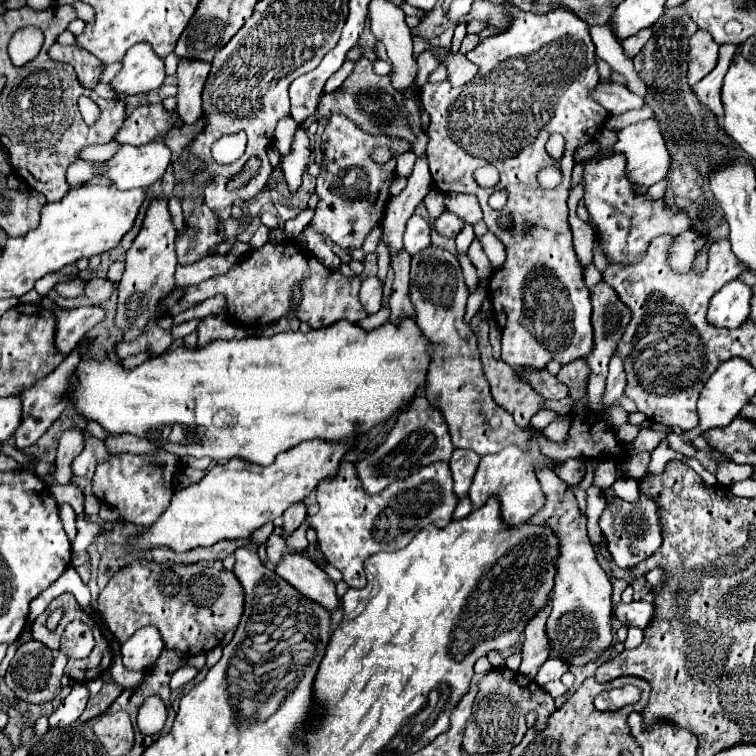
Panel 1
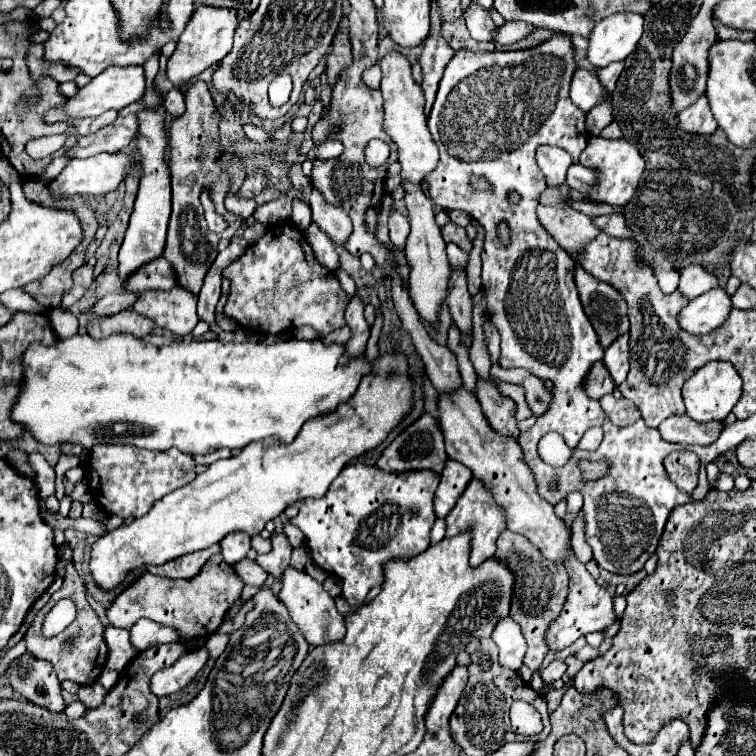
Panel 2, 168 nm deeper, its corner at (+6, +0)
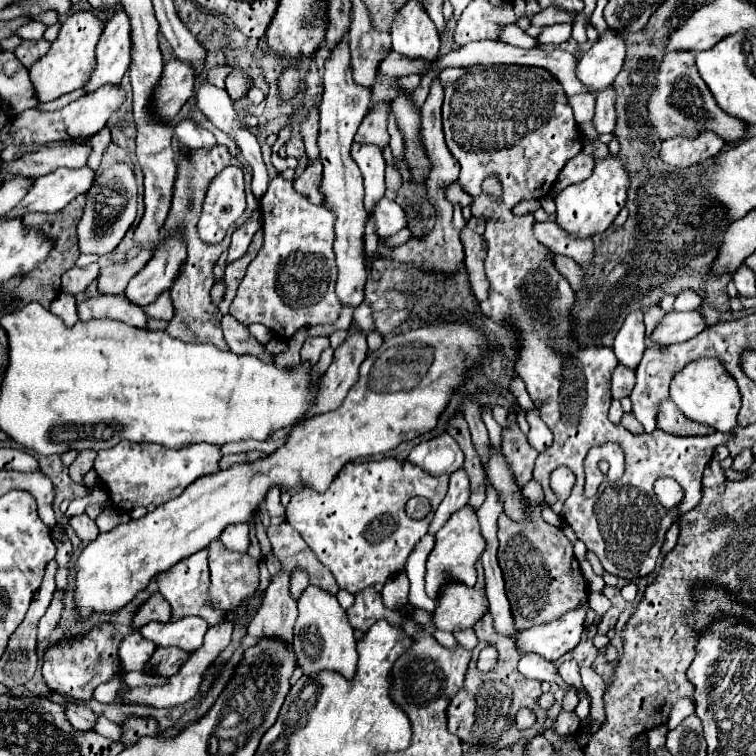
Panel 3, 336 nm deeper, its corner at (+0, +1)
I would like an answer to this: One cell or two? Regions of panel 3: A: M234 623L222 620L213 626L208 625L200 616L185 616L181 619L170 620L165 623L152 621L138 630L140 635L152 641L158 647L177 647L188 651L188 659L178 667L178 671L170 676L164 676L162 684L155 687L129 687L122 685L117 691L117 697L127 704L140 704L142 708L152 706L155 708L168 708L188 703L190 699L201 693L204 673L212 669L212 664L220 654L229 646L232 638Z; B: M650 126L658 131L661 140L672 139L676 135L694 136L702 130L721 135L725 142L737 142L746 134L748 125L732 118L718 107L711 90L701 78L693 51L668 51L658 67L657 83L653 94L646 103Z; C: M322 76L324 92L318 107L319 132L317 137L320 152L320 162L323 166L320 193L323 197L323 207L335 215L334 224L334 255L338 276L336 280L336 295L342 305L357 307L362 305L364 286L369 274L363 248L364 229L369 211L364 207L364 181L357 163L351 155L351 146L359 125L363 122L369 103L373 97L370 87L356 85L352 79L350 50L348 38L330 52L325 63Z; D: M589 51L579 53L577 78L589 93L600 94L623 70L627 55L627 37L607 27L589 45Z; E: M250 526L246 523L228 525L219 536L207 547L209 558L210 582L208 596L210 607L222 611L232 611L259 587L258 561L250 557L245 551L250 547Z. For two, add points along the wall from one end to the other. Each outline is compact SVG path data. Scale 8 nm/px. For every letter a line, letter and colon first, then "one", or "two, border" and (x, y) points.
A: two, border (209, 625), (200, 645), (190, 653)
B: one
C: one
D: one
E: two, border (217, 540), (228, 548), (244, 550)

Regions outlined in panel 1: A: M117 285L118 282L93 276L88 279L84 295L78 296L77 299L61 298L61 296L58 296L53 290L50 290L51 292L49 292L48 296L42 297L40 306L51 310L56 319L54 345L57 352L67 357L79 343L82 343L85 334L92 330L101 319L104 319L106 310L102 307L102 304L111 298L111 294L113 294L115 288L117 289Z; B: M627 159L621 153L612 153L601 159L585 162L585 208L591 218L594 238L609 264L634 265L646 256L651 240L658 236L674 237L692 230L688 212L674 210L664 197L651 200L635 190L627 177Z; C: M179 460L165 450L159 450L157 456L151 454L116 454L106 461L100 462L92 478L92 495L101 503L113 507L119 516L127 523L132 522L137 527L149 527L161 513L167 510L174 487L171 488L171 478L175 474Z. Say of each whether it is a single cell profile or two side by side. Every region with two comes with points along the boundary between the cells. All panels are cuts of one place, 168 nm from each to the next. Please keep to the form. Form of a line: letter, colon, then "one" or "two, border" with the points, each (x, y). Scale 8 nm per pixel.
A: two, border (47, 297), (50, 297), (63, 307), (101, 306)
B: one
C: one

